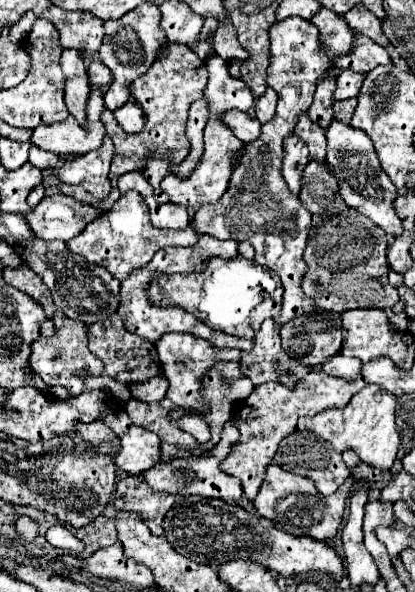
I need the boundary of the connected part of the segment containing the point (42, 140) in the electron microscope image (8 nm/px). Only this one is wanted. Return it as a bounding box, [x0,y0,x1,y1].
[31,90,105,156]

